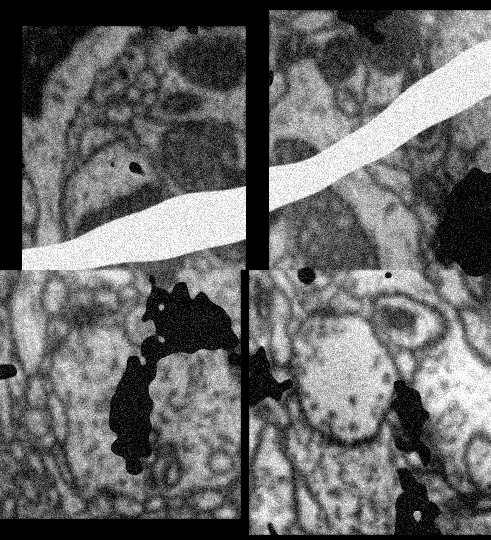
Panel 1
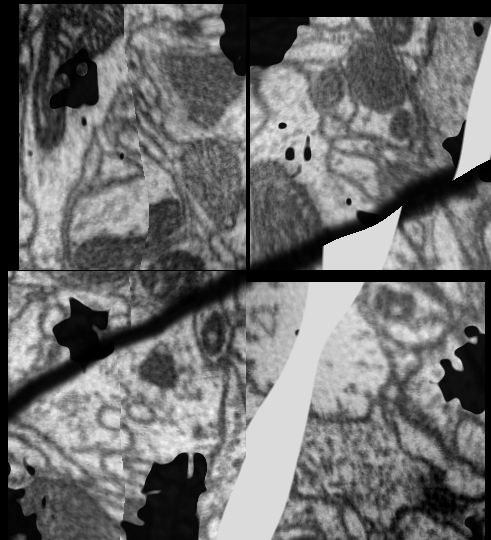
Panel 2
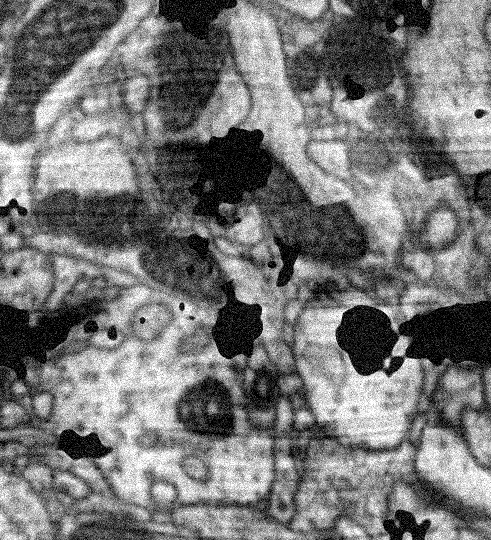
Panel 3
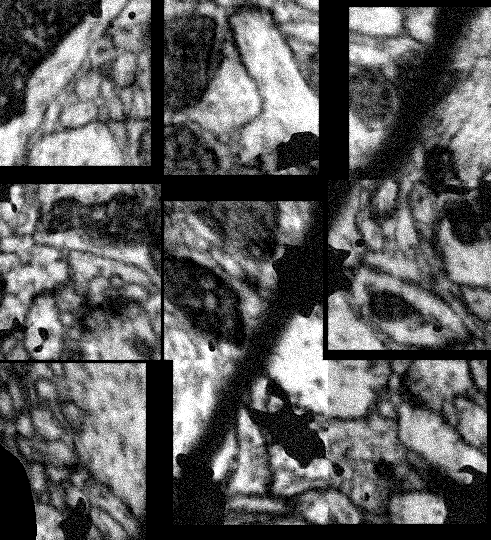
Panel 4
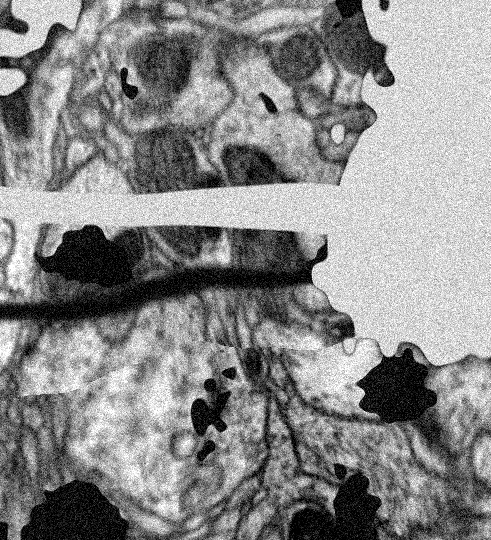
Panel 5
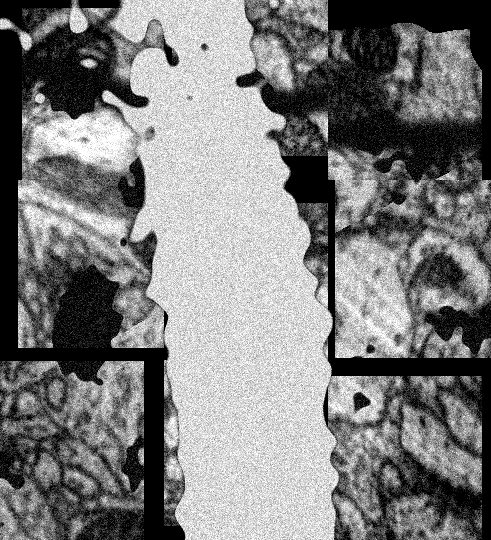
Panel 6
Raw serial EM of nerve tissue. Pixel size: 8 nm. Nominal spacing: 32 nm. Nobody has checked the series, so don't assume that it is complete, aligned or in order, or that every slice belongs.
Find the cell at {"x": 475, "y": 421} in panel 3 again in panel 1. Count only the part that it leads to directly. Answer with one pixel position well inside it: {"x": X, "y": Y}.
{"x": 484, "y": 465}

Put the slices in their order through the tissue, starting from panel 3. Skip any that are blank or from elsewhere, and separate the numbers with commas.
3, 6, 4, 2, 5, 1

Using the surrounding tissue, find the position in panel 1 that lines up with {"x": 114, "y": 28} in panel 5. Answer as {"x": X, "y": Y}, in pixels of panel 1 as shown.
{"x": 152, "y": 33}

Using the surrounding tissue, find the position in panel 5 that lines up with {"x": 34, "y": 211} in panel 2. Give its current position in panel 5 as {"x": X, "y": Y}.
{"x": 12, "y": 229}

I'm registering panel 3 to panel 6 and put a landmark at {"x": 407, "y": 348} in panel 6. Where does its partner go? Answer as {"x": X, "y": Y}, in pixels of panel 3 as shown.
{"x": 416, "y": 390}

